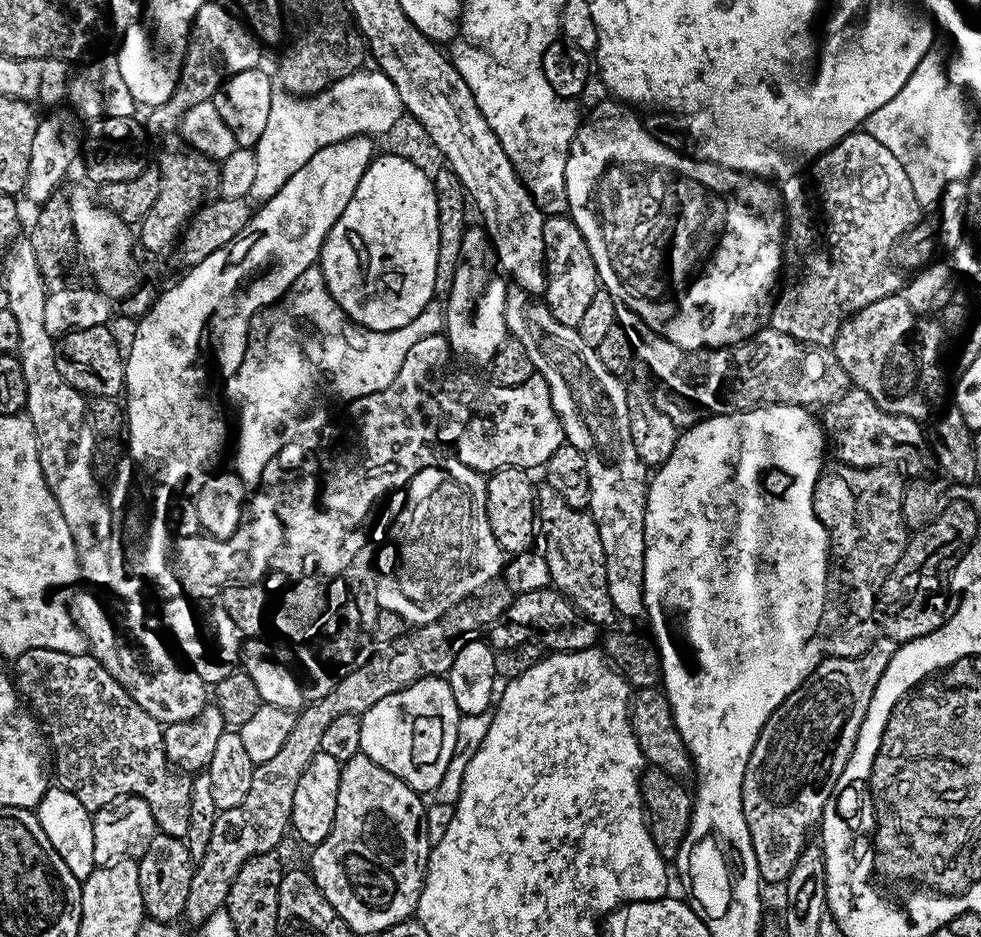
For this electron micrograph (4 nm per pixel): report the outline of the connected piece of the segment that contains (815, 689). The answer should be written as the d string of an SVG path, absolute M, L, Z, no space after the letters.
M881 634L876 637L872 648L858 658L828 656L821 659L802 686L785 698L778 710L770 714L766 726L762 726L742 782L742 810L746 814L746 826L750 826L750 842L754 846L754 858L758 858L760 879L765 885L783 885L798 862L798 854L802 854L804 845L809 843L808 831L819 825L826 802L842 770L846 770L846 762L854 750L854 742L866 718L870 698L878 686L878 678L882 678L897 647L895 640Z

